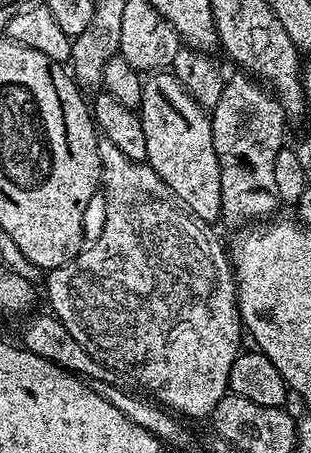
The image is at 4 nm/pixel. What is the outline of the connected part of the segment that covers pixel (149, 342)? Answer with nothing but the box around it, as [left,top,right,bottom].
[48,138,242,417]

